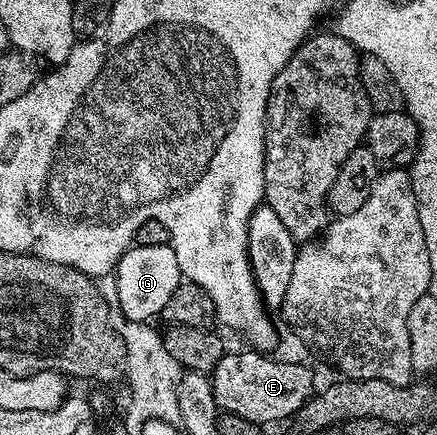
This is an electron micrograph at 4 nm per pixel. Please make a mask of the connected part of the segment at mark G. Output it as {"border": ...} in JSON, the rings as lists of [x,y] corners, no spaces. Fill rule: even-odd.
{"border":[[[135,246],[125,250],[112,275],[122,315],[128,320],[150,322],[161,315],[164,304],[182,281],[176,252],[169,246]]]}

